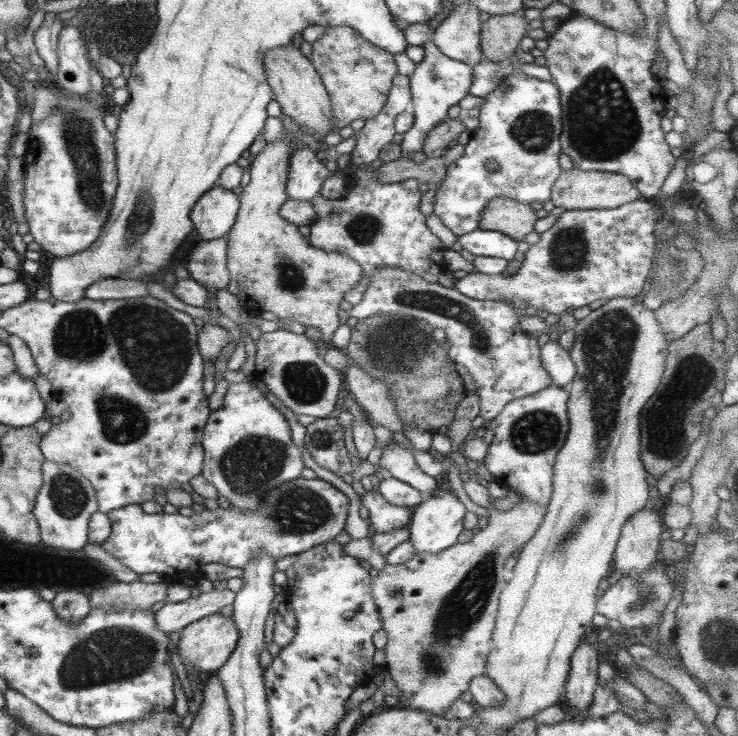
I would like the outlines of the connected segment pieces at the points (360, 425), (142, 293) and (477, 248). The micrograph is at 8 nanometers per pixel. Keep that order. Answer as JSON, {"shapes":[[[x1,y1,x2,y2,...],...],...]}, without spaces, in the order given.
{"shapes":[[[349,394,345,397,342,406,347,408,347,411,353,415,351,424,353,431,352,444,358,456,363,460,367,457,369,451,375,448,372,425,369,423,368,415,354,402]],[[105,278,99,282,89,284,85,289,87,299,99,301,104,299,125,299,150,296,144,281,119,280,119,278]],[[472,230,458,237,459,246,475,256,511,260,517,250,517,242,509,236,491,230]]]}

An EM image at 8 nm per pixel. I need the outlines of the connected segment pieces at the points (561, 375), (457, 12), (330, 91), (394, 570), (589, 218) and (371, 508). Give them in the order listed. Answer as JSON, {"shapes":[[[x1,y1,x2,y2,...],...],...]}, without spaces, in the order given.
{"shapes":[[[547,341,540,348,539,361,545,373,551,378,552,385,567,388,575,375,575,366,567,350,558,346,556,341]],[[459,3,434,29,430,41,451,60,472,67,483,60,480,52,481,21,475,4]],[[324,27,324,30,323,35,311,43,310,61,330,99,333,126,335,126,334,130,337,131,337,129,349,125,353,120,372,118,381,111,383,104,387,101,388,92,393,77,397,74,397,69,393,63,392,54,367,42,351,27]],[[525,499,509,510,499,511,492,505,485,507,485,510,489,512,487,525,468,542,457,542,437,554,417,552,403,564,385,563,385,568,381,568,372,578,371,599,377,605,381,629,385,630,387,638,383,648,383,667,399,690,397,702,403,702,405,708,443,715,453,700,467,690,469,680,473,676,483,675,485,660,491,650,498,596,507,579,503,561,531,538,543,520,546,507]],[[643,198,610,209,565,210,549,229,540,233,537,242,529,245,528,250,524,252,521,266,515,274,491,276,491,274,481,274,473,270,467,272,466,276,456,279,453,288,466,298,477,301,491,300,507,304,512,303,512,297,517,297,525,301,529,307,535,307,538,312,545,311,558,316,567,310,574,311,588,306,599,299,609,301,618,296,640,298,650,276,651,258,653,258,653,246,655,246,653,230,656,220,659,220,659,213]],[[375,489,366,491,360,503,369,512,366,520,374,533,385,533,410,523,412,508,391,505]]]}

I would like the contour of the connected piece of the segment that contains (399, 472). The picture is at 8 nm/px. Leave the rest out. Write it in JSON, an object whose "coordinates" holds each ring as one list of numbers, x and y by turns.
{"coordinates":[[398,443,381,448,382,454,378,461,380,470,387,470,391,476,421,493,421,502,435,496,439,489,435,478,427,476,417,468,411,450,403,449]]}

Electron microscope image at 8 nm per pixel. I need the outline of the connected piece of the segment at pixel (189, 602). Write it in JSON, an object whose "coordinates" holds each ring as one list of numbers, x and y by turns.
{"coordinates":[[231,590,194,592,188,599,180,602,166,602,153,612,155,627,165,634,181,630,191,621,199,620,207,614,217,613,220,608,232,604,235,593]]}

